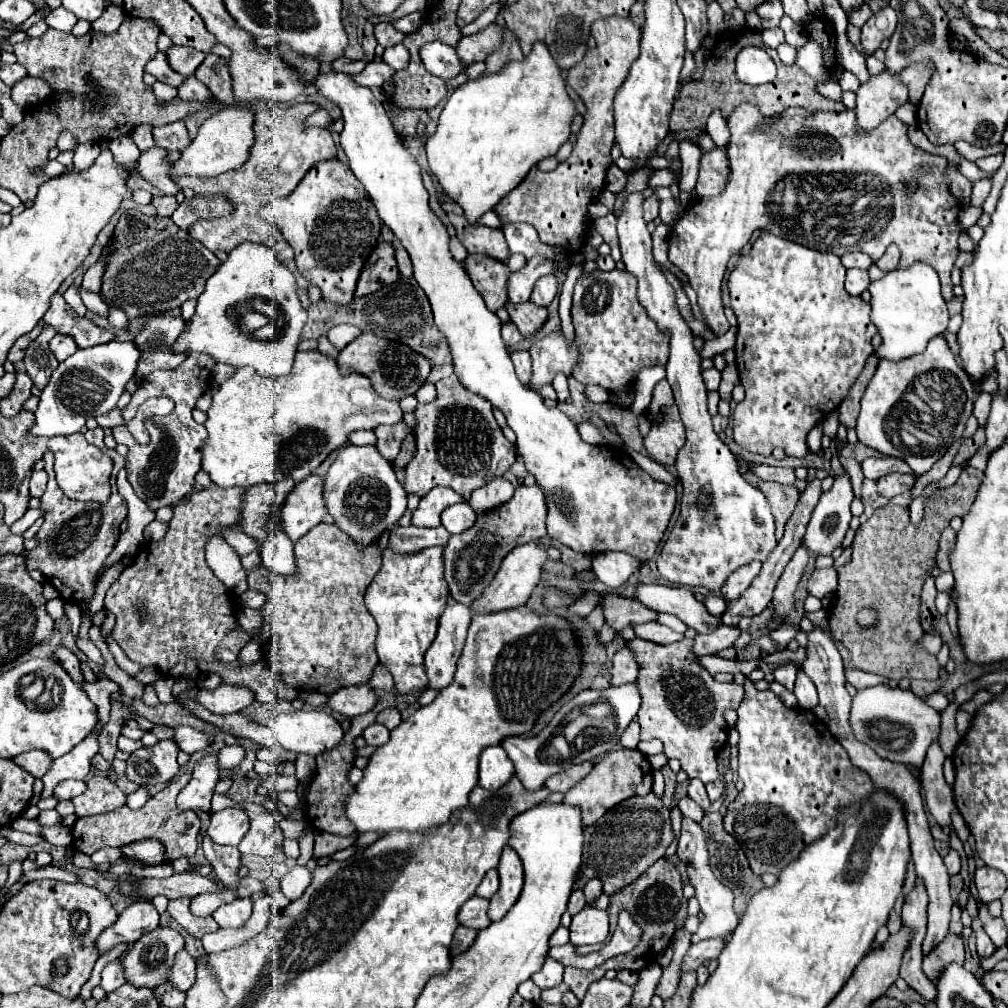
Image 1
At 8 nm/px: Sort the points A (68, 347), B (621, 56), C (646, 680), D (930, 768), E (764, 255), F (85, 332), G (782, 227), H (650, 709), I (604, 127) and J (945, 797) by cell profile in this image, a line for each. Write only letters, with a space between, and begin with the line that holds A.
A
B I
C H
D J
E
F
G

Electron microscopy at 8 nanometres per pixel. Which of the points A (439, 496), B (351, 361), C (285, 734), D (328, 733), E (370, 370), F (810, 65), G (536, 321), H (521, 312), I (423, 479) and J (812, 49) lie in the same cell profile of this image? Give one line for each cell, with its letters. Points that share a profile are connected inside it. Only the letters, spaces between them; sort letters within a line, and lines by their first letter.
A
B E
C D
F J
G H
I

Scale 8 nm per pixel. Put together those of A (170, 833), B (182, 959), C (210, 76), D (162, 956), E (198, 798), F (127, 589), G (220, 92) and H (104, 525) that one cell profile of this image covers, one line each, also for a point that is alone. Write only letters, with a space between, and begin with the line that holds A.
A
B
C G
D
E
F
H

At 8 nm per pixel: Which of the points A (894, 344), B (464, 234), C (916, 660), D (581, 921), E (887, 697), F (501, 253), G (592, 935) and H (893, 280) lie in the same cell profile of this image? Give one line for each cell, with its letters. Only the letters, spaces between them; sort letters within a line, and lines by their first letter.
A H
B F
C
D G
E

